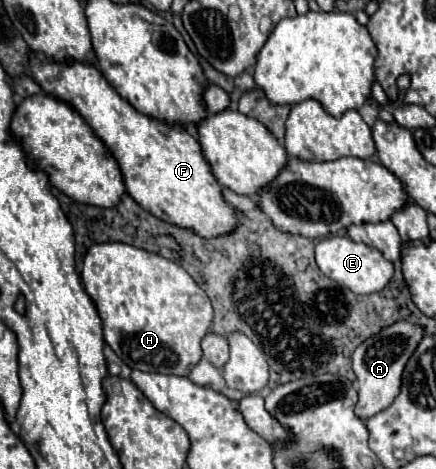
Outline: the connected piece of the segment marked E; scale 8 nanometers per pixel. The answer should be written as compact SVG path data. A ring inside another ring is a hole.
M330 237L330 239L322 239L316 245L316 263L320 267L320 271L336 281L346 285L350 291L358 293L358 295L368 295L368 293L378 293L382 291L390 279L394 277L394 265L384 259L384 255L374 249L368 247L364 243L354 243L348 237Z

